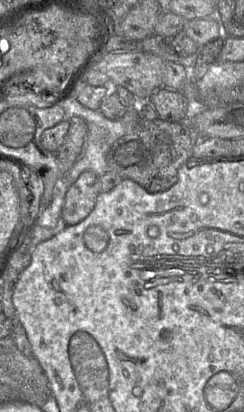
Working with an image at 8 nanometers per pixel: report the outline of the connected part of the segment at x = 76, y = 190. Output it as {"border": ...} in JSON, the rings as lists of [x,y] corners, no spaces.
{"border":[[[84,171],[66,193],[61,214],[63,223],[74,225],[84,220],[93,210],[99,194],[99,176]]]}

